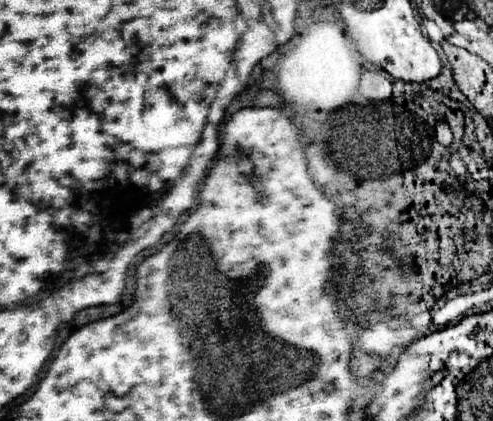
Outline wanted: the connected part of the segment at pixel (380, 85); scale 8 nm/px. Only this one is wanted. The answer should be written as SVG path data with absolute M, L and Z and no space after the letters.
M366 72L360 82L360 94L368 100L386 100L392 96L392 82L382 72Z

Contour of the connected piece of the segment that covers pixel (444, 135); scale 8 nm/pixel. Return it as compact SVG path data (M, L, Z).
M444 118L436 120L436 138L444 146L448 146L452 142L452 130L450 130L450 126L448 126L448 122Z

